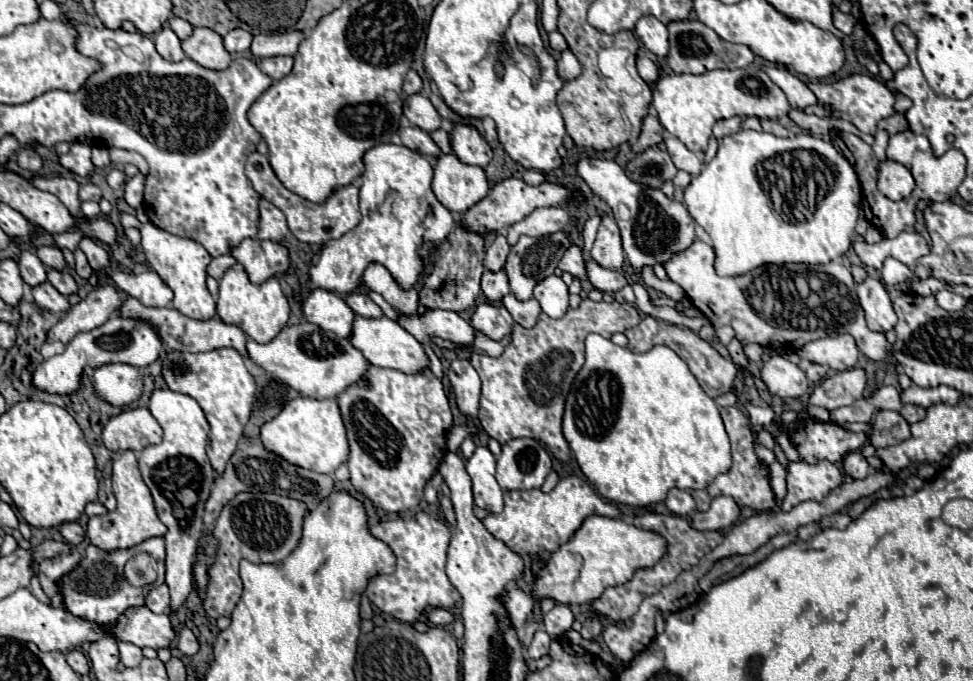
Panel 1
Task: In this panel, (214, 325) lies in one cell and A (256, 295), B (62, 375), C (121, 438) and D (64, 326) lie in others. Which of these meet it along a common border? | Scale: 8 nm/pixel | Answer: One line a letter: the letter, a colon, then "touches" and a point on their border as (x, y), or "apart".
A: touches (234, 324)
B: touches (147, 322)
C: apart
D: touches (121, 304)

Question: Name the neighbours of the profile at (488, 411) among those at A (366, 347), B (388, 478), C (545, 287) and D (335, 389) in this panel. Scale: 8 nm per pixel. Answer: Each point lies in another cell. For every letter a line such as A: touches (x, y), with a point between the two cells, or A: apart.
A: apart
B: apart
C: touches (555, 318)
D: apart

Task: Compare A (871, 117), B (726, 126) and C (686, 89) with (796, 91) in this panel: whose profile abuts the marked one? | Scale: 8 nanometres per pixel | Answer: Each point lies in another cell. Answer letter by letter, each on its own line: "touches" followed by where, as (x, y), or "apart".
A: touches (813, 94)
B: apart
C: touches (776, 84)

